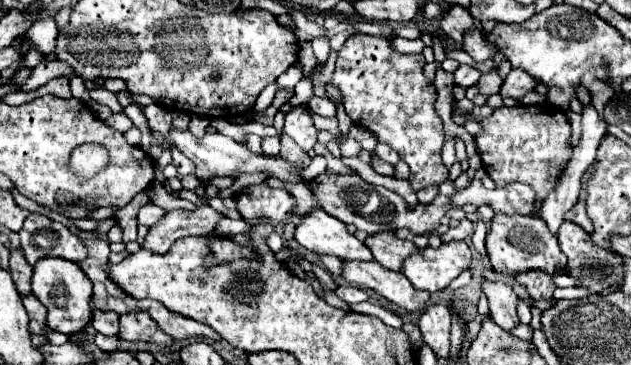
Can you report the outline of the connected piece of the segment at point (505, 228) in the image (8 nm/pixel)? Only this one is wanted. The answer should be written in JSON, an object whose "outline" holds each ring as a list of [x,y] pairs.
{"outline":[[[496,214],[492,220],[492,228],[486,236],[486,248],[488,248],[488,258],[492,262],[492,268],[502,274],[516,274],[528,270],[544,270],[548,274],[566,272],[566,258],[558,246],[556,234],[548,230],[546,222],[540,216]]]}

